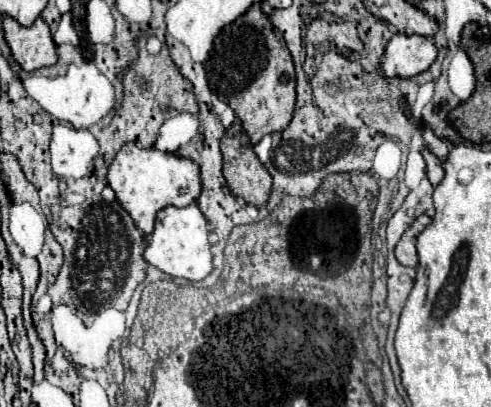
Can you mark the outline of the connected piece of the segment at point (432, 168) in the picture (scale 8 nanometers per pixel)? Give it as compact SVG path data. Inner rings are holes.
M423 149L423 157L427 163L427 179L431 181L431 185L439 185L443 181L443 163L439 159L435 159L435 155L431 155L431 151Z

